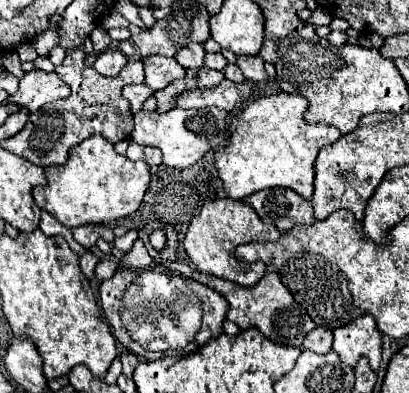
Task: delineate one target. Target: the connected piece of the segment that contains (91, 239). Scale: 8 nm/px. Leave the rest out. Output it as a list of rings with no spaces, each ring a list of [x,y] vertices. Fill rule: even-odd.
[[[85,224],[73,230],[73,238],[75,242],[79,242],[83,248],[93,248],[97,244],[97,240],[107,240],[113,242],[113,230],[105,224]]]

